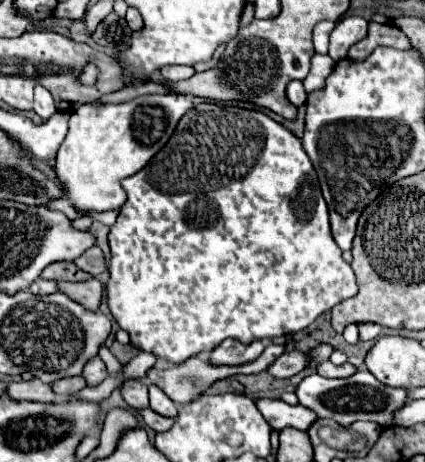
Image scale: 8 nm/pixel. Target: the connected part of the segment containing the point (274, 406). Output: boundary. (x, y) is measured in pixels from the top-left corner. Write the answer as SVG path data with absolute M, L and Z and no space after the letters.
M259 398L259 400L255 400L255 404L261 410L263 418L269 422L269 426L275 430L283 430L287 426L307 430L311 426L311 422L317 418L315 412L311 412L309 408L305 408L301 404L291 406L277 398Z

